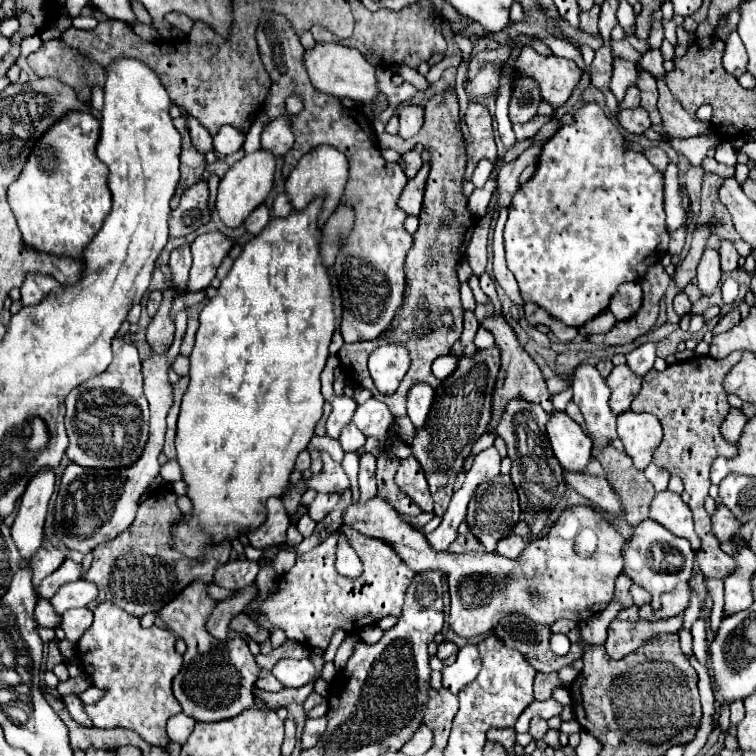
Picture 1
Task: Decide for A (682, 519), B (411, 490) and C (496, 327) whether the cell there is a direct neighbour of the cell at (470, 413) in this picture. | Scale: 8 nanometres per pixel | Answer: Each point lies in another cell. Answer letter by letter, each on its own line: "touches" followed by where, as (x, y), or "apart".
A: apart
B: touches (426, 480)
C: touches (494, 385)

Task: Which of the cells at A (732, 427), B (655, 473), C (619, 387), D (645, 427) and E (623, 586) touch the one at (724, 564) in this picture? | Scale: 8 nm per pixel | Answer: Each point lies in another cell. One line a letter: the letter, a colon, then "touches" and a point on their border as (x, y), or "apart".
A: touches (719, 430)
B: touches (662, 467)
C: touches (636, 393)
D: touches (659, 423)
E: apart

